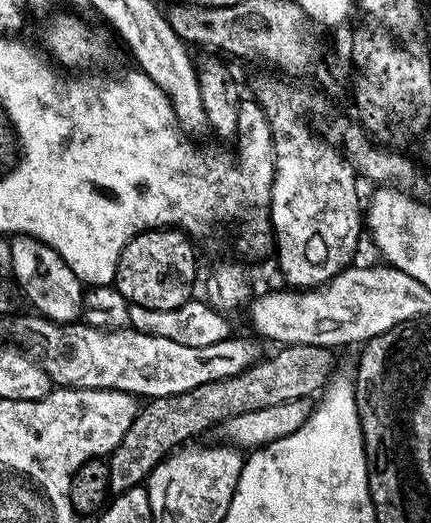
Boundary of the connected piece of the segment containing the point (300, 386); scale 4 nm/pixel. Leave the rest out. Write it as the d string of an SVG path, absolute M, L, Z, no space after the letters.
M282 345L278 350L281 350L278 354L271 355L266 362L258 361L242 374L211 384L199 384L199 388L191 388L191 392L148 399L138 409L131 428L127 428L127 436L123 436L113 453L108 455L110 491L118 495L142 485L163 459L196 439L193 438L196 434L212 426L213 429L220 427L234 414L259 412L259 408L275 408L300 398L312 399L312 394L320 395L334 377L334 351L328 346Z

